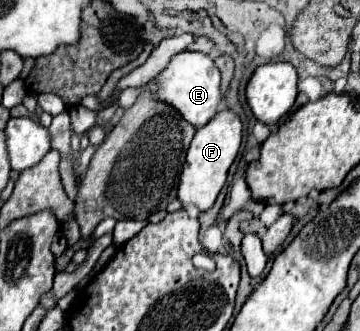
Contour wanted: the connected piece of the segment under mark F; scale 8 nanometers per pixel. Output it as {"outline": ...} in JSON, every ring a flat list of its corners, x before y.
{"outline":[[231,109,221,111,221,115,215,115,215,119,211,119,211,123,197,129,185,157,181,183,177,191,177,197,183,201,183,205,191,203,199,211,207,211,213,207,221,187,225,185,227,171,239,153,241,139,243,139,243,125,241,125,241,119]]}

